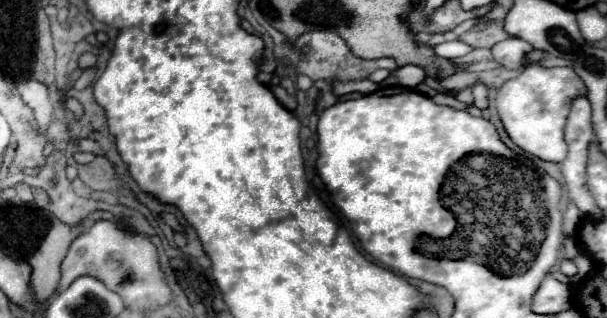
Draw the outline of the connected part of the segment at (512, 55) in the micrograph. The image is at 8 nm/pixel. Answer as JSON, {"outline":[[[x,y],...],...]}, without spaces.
{"outline":[[[508,38],[492,46],[492,56],[498,64],[508,70],[522,68],[522,58],[532,50],[532,46],[520,38]]]}

